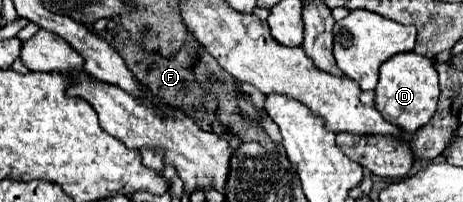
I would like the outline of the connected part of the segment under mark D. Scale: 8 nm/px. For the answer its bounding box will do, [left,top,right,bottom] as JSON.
[374,53,440,133]

